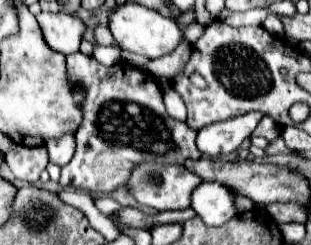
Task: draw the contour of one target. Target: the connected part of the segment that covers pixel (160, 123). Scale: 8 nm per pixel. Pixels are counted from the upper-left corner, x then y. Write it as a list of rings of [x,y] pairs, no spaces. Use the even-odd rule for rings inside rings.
[[[72,53],[66,59],[68,73],[76,85],[84,85],[88,97],[84,99],[84,119],[76,131],[76,153],[68,165],[62,167],[60,185],[62,187],[76,187],[86,189],[90,193],[112,193],[118,187],[124,187],[132,169],[138,167],[142,161],[158,161],[158,163],[176,163],[182,165],[186,159],[200,159],[200,151],[196,149],[196,131],[190,129],[186,123],[168,117],[162,91],[158,79],[148,71],[142,71],[130,63],[118,61],[112,67],[104,67],[94,57]]]

